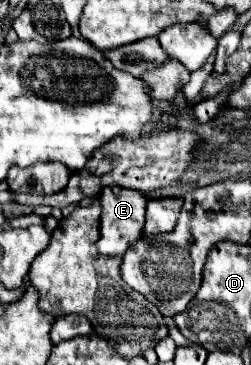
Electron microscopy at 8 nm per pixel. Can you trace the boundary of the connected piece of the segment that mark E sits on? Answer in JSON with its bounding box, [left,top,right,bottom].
[96,188,146,256]

